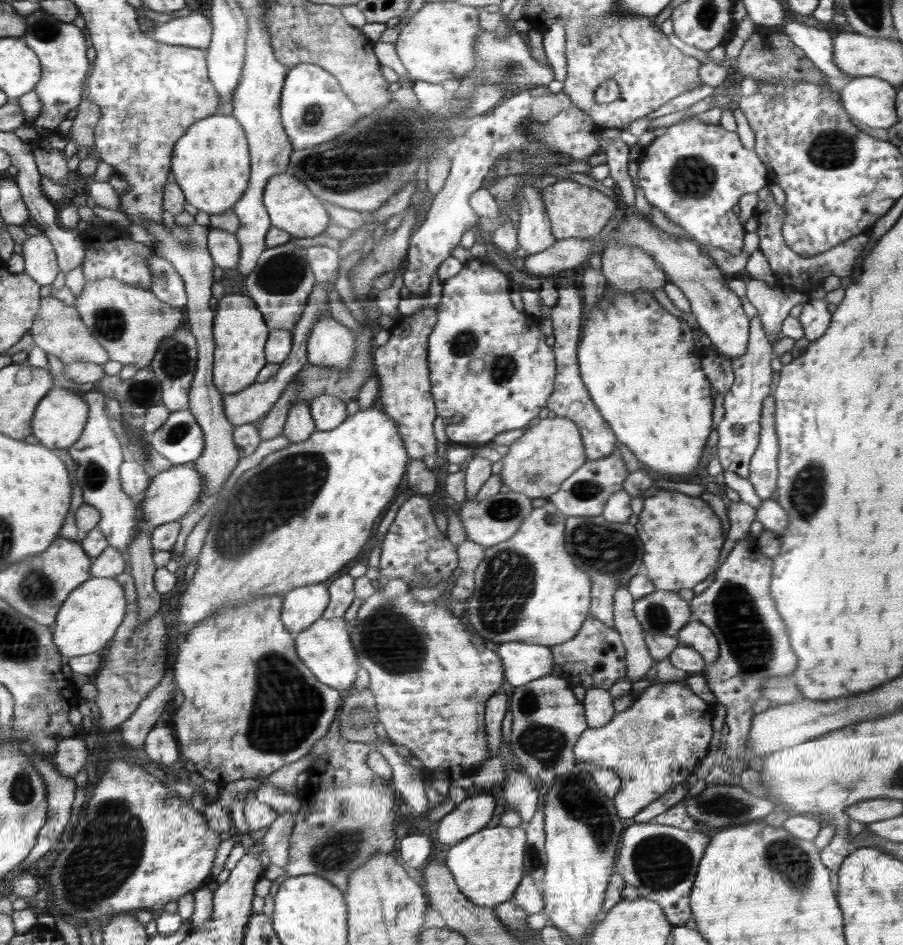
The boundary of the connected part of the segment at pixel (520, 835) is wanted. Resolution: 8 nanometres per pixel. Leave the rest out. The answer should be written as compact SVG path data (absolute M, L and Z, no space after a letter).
M499 825L495 828L484 828L451 846L448 854L446 853L445 863L450 868L458 888L474 904L495 908L512 900L525 876L523 864L526 839L524 830L519 827Z

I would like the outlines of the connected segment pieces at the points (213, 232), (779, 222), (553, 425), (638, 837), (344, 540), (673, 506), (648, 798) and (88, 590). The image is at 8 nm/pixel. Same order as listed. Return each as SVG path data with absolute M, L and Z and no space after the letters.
M209 227L208 247L220 268L237 268L241 246L234 233Z
M768 187L761 188L758 194L758 206L755 207L753 215L758 217L758 228L756 232L759 236L759 249L765 254L773 274L778 282L782 285L790 286L792 289L810 293L823 286L824 278L828 276L850 276L853 270L856 270L855 261L862 252L862 248L868 244L868 236L854 236L854 240L845 240L844 243L837 244L836 247L830 248L829 251L820 255L803 257L794 252L793 249L785 243L784 233L782 233L787 212L783 206L776 205L773 194Z
M568 417L540 419L525 429L520 438L510 446L501 458L502 469L498 474L511 491L521 492L533 498L548 498L556 494L561 484L578 470L588 459L581 437L581 429Z
M656 820L632 824L622 837L621 854L614 873L620 873L626 884L636 886L640 897L656 901L674 927L684 925L693 916L689 905L690 893L698 864L710 839L699 830L656 824Z
M371 406L364 411L358 409L354 415L349 416L345 422L336 429L327 431L315 430L304 442L292 443L284 447L284 449L275 451L267 455L265 459L261 459L259 464L254 466L254 468L243 472L234 486L232 486L230 492L226 494L224 499L219 503L214 516L211 518L210 528L205 537L201 555L198 557L198 570L196 570L186 591L184 591L179 598L177 613L178 624L176 624L178 638L185 638L198 623L204 621L204 619L208 619L210 615L214 615L216 611L220 611L220 609L224 609L224 607L228 607L228 609L230 609L230 607L244 607L244 605L248 605L248 603L257 598L257 596L286 596L286 594L294 591L296 588L306 587L307 585L316 584L316 582L324 582L324 580L328 580L330 576L334 576L334 574L336 574L344 564L348 564L348 562L362 550L362 546L368 542L368 538L370 538L370 534L372 534L372 528L374 528L378 516L382 514L384 506L392 500L396 488L400 486L400 482L402 482L402 478L404 478L404 474L406 474L406 462L408 462L408 456L406 456L406 448L404 448L397 424L393 421L393 418L388 418L387 414Z
M659 488L654 495L645 497L642 508L635 527L645 550L643 572L655 589L678 592L681 588L694 588L717 572L724 534L720 518L707 502L685 493Z
M664 682L653 685L643 684L640 698L600 728L587 728L574 745L574 758L591 767L612 769L620 779L620 790L614 797L617 815L623 819L636 816L649 804L666 795L670 788L678 787L687 780L698 766L698 762L708 754L714 731L712 728L712 710L710 702L706 704L682 682Z
M90 578L90 584L82 584L70 600L62 603L58 612L58 628L52 628L53 640L61 656L82 656L92 652L104 652L117 634L117 628L128 616L124 590L115 579Z

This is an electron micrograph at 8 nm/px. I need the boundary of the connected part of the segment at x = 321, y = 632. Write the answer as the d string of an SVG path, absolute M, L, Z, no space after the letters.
M321 618L305 631L297 634L298 656L305 665L314 673L314 676L322 684L338 691L347 690L356 680L358 663L356 649L353 647L348 624L344 618Z

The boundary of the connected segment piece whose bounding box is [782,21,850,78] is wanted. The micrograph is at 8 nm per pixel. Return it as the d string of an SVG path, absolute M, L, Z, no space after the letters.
M792 21L784 24L782 32L786 33L789 39L798 45L798 48L801 48L813 64L820 69L820 72L826 74L827 77L850 77L838 69L833 61L833 38L828 31Z

